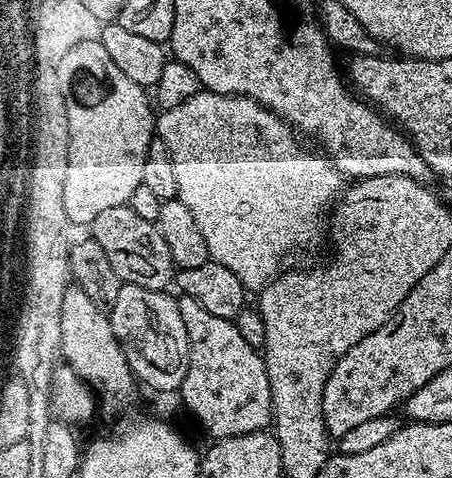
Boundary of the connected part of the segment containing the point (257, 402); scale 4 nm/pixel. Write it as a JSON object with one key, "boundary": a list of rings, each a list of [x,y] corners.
{"boundary":[[[179,295],[177,302],[190,343],[188,370],[180,389],[187,410],[202,423],[204,431],[220,440],[263,431],[272,420],[268,370],[263,353],[244,342],[233,320],[208,314],[196,298]]]}

